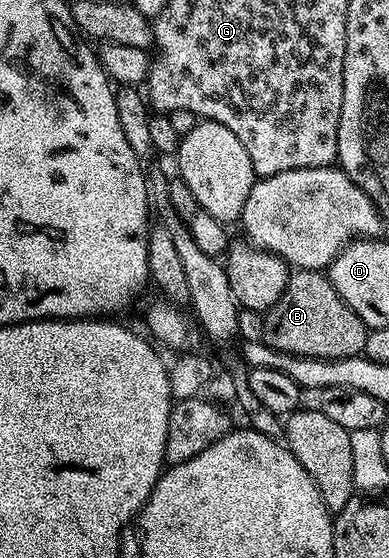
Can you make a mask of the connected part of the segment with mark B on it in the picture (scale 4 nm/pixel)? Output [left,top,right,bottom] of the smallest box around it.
[264,271,369,360]

